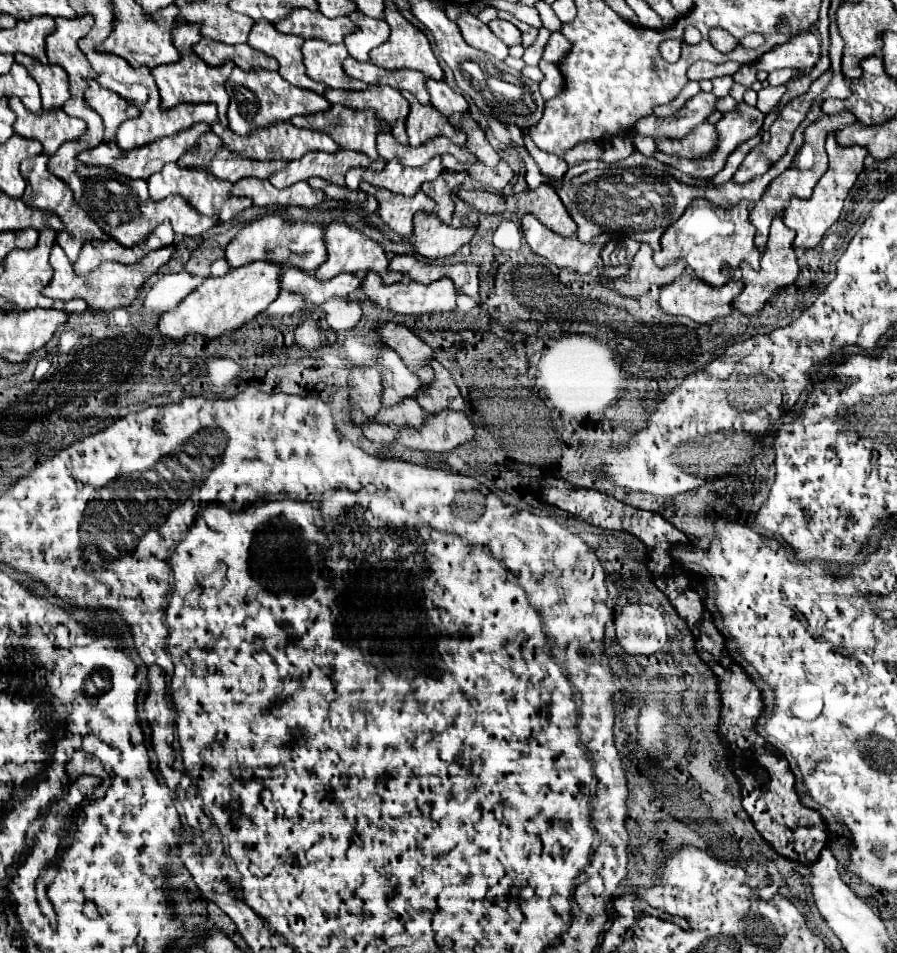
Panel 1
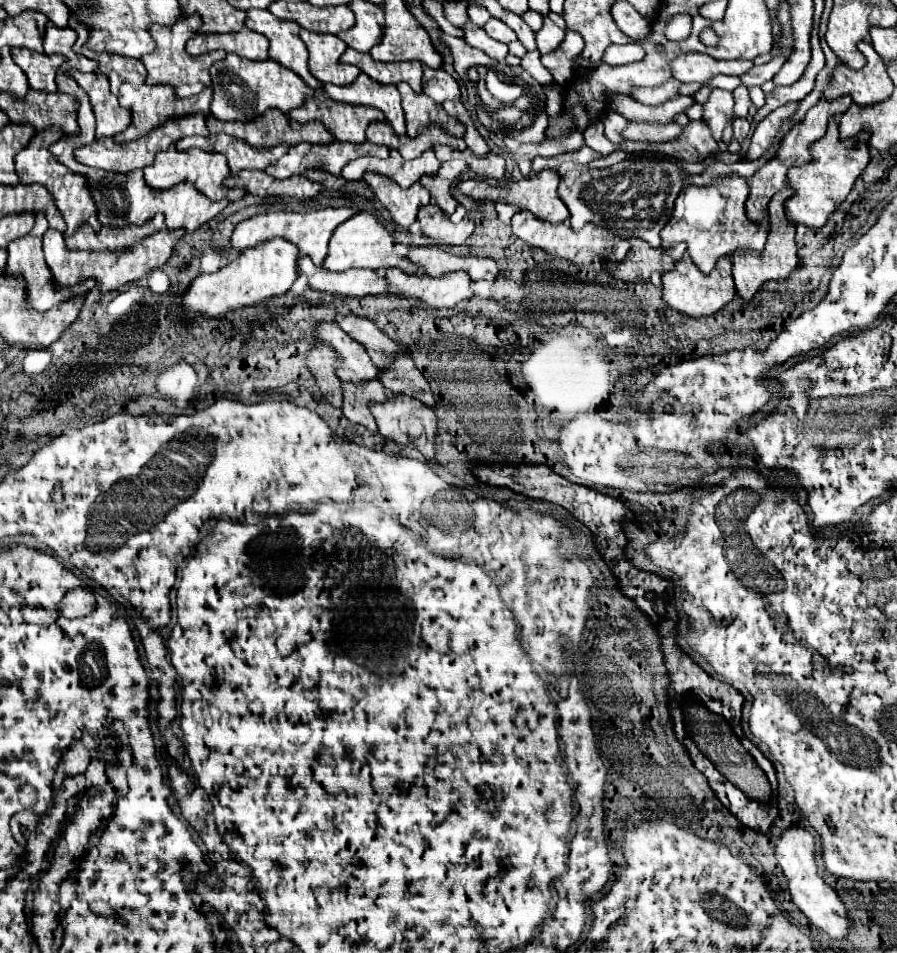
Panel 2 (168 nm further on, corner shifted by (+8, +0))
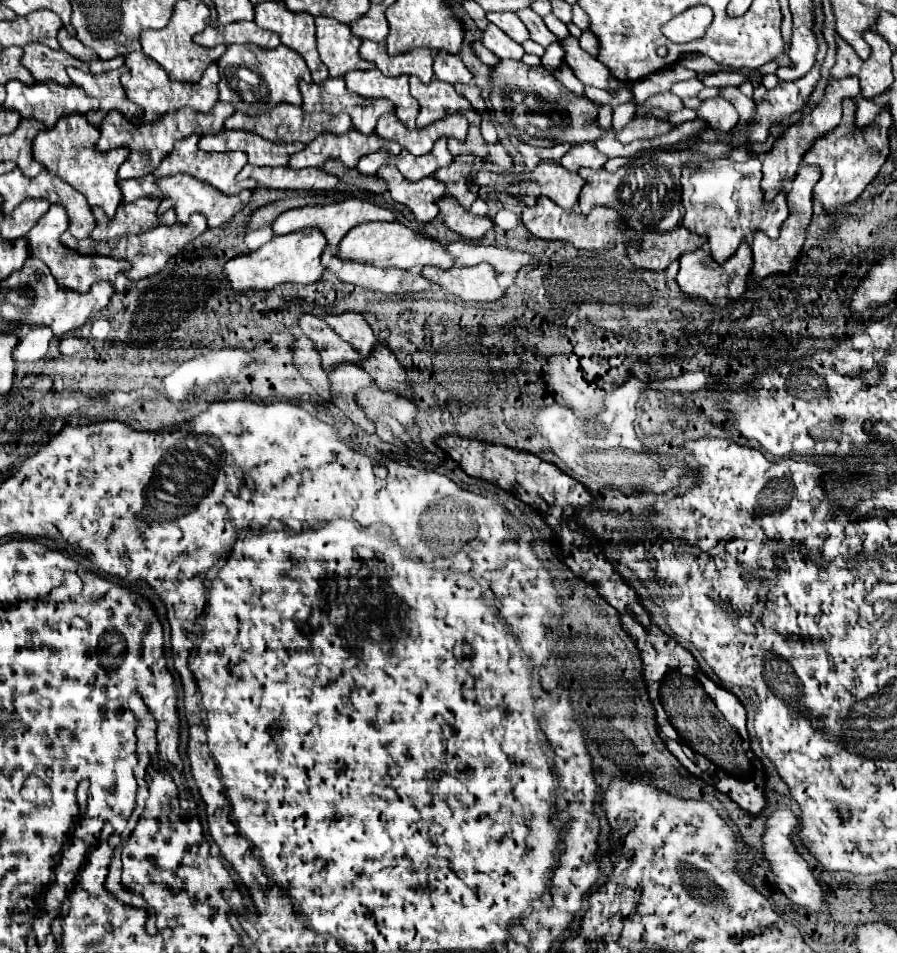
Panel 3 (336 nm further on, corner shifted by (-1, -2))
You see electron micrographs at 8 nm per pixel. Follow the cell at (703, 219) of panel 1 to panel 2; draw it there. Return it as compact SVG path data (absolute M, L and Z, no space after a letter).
M728 174L722 178L722 184L710 186L684 186L676 198L674 214L660 232L662 246L670 246L674 242L686 242L688 254L692 262L702 270L710 272L718 258L726 254L734 254L740 246L762 250L768 236L768 222L752 222L746 216L744 202L748 198L748 182L738 174Z

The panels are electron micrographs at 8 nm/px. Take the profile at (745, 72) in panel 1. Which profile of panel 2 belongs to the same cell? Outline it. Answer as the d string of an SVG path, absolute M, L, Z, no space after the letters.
M714 76L712 80L706 82L706 86L712 86L712 88L724 88L724 90L732 92L734 88L740 86L740 78L738 78L738 76Z

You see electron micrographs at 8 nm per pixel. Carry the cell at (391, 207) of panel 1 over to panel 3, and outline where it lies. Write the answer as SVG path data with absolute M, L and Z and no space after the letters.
M381 166L377 172L389 186L389 194L395 202L411 208L417 222L431 222L437 214L437 200L445 194L445 184L427 176L419 182L409 182L395 166Z

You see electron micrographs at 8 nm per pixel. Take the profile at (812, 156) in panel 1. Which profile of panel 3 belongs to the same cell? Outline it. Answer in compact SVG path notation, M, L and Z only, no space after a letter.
M849 76L845 80L829 80L827 84L827 92L825 92L825 98L813 108L811 114L807 114L801 122L797 124L791 124L789 128L785 128L785 132L779 136L779 140L773 144L773 148L765 154L763 158L763 180L761 180L761 188L765 192L765 200L773 200L793 178L795 178L795 172L803 160L803 154L807 152L807 148L811 148L811 144L825 136L827 132L831 132L833 128L839 126L839 120L841 120L841 102L845 98L857 98L861 94L861 88L859 88L859 80L855 76Z

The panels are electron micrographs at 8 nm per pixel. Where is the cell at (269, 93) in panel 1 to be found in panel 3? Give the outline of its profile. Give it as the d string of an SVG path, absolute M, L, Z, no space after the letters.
M233 44L227 46L227 52L217 60L219 66L219 102L233 104L235 110L247 114L261 114L271 110L283 102L301 106L301 92L299 82L305 80L311 84L311 74L305 60L291 48L283 44L275 50L263 50L253 44Z

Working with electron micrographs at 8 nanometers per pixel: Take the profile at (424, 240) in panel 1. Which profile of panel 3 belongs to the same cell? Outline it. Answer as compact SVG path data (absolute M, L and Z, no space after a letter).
M445 196L437 204L439 204L439 212L443 216L443 224L449 230L461 234L463 238L479 240L479 238L483 238L483 234L491 226L491 220L489 218L477 218L477 216L469 214L465 208L461 208L455 202L455 198Z

